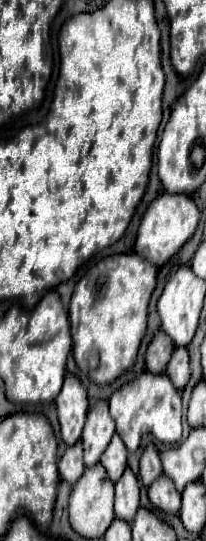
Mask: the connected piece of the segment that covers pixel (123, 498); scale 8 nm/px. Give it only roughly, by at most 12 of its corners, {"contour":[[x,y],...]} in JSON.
{"contour":[[130,467],[116,481],[116,517],[132,521],[140,507]]}

